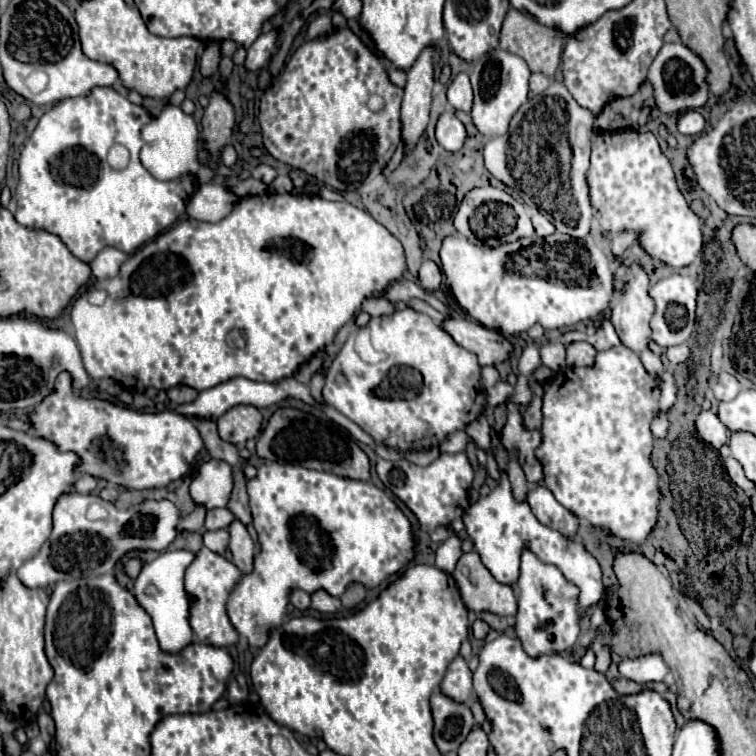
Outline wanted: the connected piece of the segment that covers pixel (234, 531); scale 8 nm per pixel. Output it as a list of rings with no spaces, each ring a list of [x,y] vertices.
[[[233,520],[227,526],[227,532],[231,536],[229,540],[229,550],[233,554],[233,564],[243,572],[249,574],[253,568],[253,554],[255,554],[255,542],[249,536],[245,524],[241,524],[239,520]]]

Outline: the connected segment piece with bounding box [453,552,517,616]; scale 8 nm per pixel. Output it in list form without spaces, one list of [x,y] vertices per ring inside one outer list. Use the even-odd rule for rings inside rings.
[[[477,552],[463,554],[453,570],[463,602],[473,612],[493,612],[497,616],[515,616],[517,598],[511,586],[499,584],[481,564]]]

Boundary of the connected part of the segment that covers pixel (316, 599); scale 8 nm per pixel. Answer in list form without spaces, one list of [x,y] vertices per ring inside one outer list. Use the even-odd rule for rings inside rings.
[[[319,590],[311,596],[311,606],[323,614],[335,614],[341,608],[341,602],[339,602],[339,598],[333,598],[327,592]]]

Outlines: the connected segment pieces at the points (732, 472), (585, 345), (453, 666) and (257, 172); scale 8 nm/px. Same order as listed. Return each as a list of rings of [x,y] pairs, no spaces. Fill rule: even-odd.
[[[729,456],[729,458],[725,460],[725,466],[727,466],[729,478],[731,478],[739,488],[743,488],[743,490],[749,490],[749,488],[751,488],[751,482],[745,478],[745,472],[743,472],[741,464],[739,464],[735,458]]]
[[[573,342],[567,346],[567,366],[577,368],[577,366],[591,366],[595,364],[597,350],[589,342]]]
[[[457,656],[449,664],[447,674],[445,674],[445,680],[441,684],[441,690],[443,690],[443,694],[451,696],[457,702],[467,702],[471,698],[471,692],[473,692],[473,686],[471,686],[471,670],[469,670],[465,658]]]
[[[259,164],[259,166],[251,172],[251,176],[257,178],[257,180],[261,180],[261,182],[265,182],[265,184],[271,184],[271,182],[275,180],[275,176],[277,176],[277,170],[271,168],[271,166],[267,166],[267,164]]]

